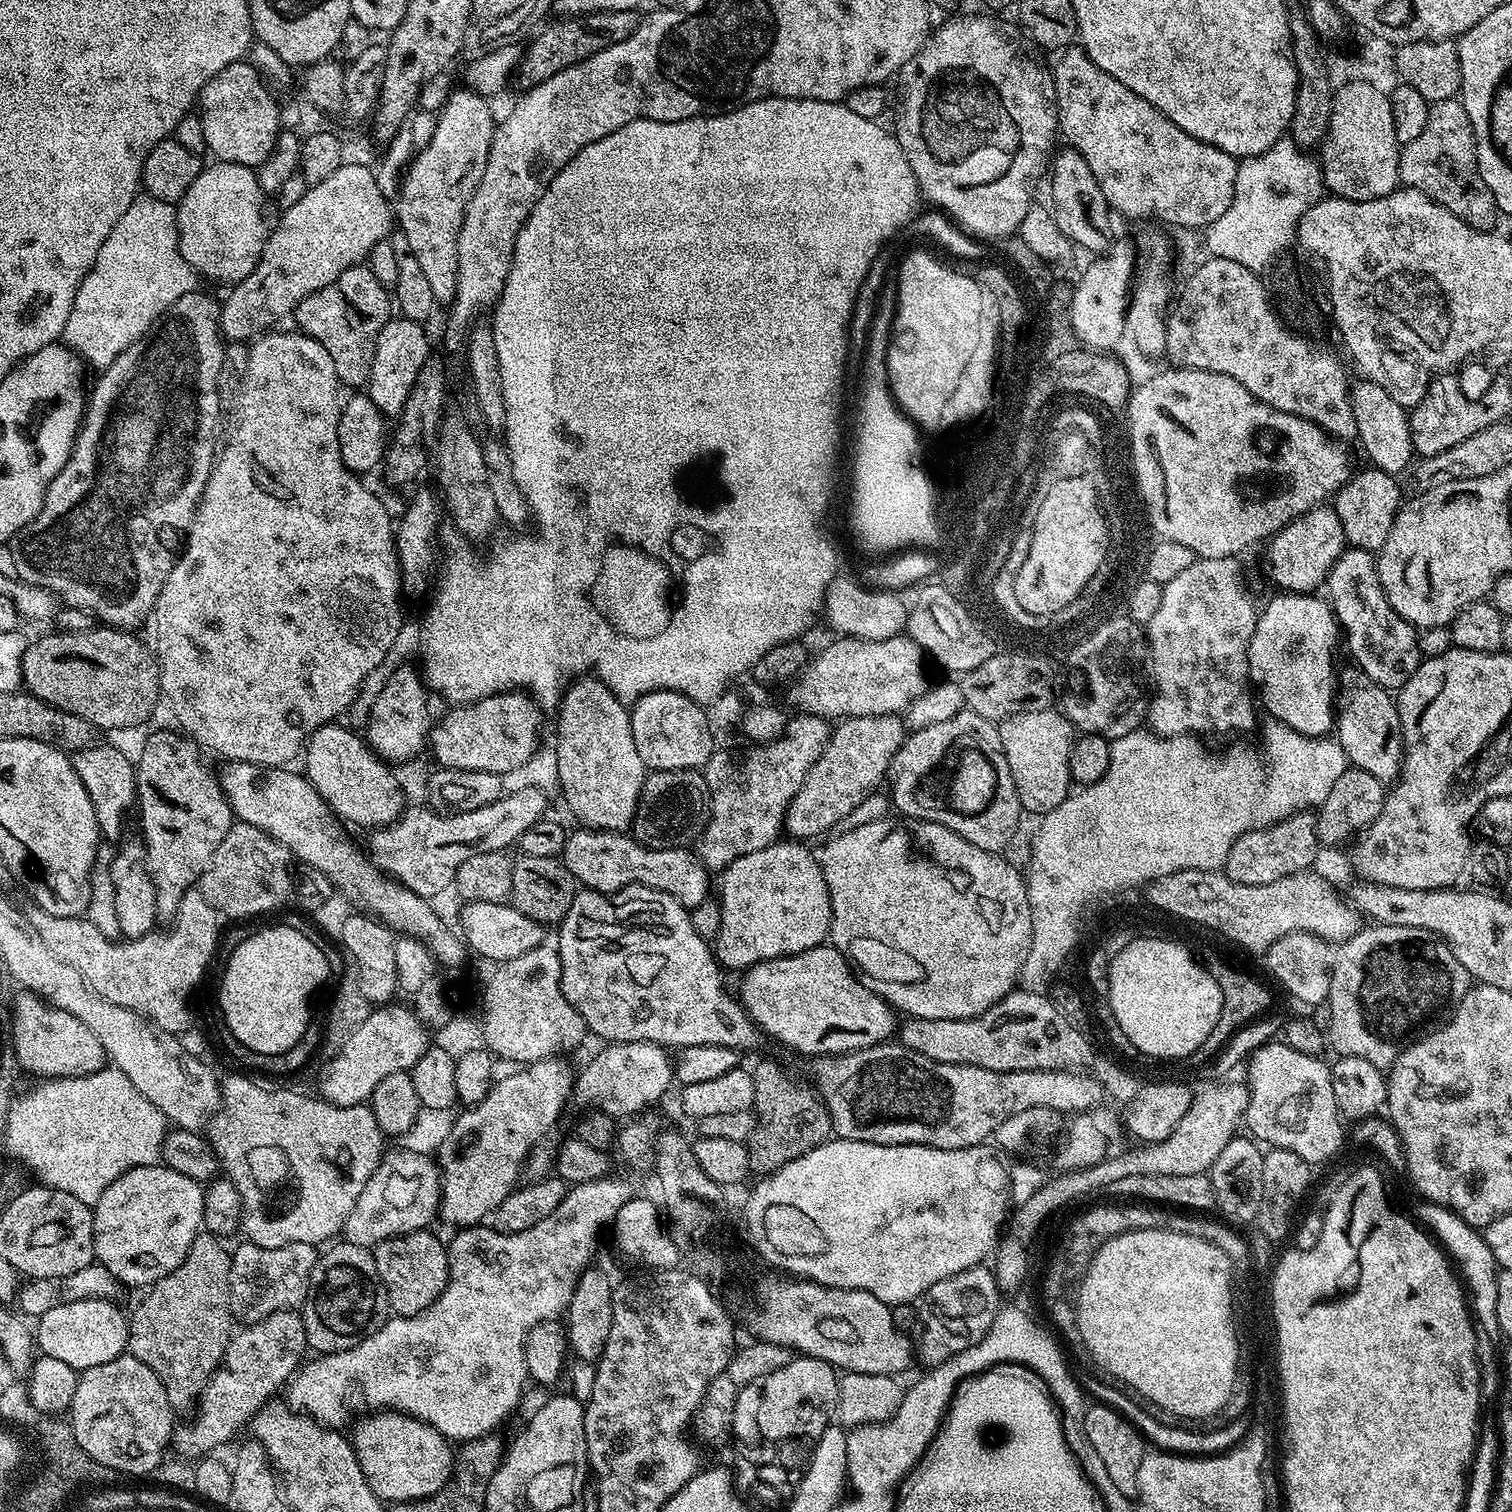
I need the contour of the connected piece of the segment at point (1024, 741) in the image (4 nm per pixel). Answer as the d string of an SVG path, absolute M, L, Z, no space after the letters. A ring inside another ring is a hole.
M1058 711L1023 712L999 721L1002 750L1018 790L1021 809L1025 813L1045 814L1054 810L1070 794L1070 750L1074 739L1072 721Z

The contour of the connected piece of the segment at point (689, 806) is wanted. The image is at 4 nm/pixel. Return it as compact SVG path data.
M694 768L649 771L644 777L630 835L647 848L682 848L691 845L708 825L711 801L712 791L708 789L703 771Z

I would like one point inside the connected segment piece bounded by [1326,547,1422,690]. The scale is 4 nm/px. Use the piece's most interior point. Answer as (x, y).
(1386, 647)

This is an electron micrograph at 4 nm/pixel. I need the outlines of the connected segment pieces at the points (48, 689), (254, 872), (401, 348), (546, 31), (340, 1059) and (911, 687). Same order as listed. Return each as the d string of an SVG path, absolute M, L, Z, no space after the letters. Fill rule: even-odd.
M95 626L84 632L59 630L53 636L40 636L36 641L32 640L27 645L24 657L21 660L21 674L23 676L23 687L31 692L32 695L38 697L42 702L54 706L58 710L66 710L70 714L78 714L78 718L86 718L86 722L90 722L93 728L97 730L103 730L103 728L132 728L135 724L144 724L151 718L152 711L156 708L156 703L162 700L162 693L160 691L160 661L156 659L155 651L149 645L147 648L136 637L136 634L119 628Z
M243 822L233 823L226 838L218 842L218 850L214 850L208 867L200 875L198 891L217 913L225 917L252 918L248 916L272 912L294 892L294 873L288 860L288 849L273 836Z
M390 318L378 334L366 394L385 417L395 417L402 411L418 372L422 370L423 363L430 357L428 336L424 333L424 327L425 325L418 320Z
M610 10L609 12L595 12L585 16L569 16L567 18L553 19L553 24L548 24L532 41L528 48L523 49L520 62L516 66L514 80L521 85L521 89L527 90L538 86L546 78L554 78L562 70L566 70L575 64L581 64L586 58L606 50L606 46L614 46L634 30L638 30L642 19L640 12L630 10Z
M400 1002L377 1007L368 1015L366 1022L350 1034L343 1048L327 1061L328 1065L320 1076L319 1099L343 1108L371 1101L374 1086L378 1086L382 1078L411 1070L418 1058L426 1054L430 1047L428 1034L429 1029L411 1007L403 1008Z
M899 634L885 640L862 640L847 636L836 638L820 653L809 659L805 669L791 681L792 700L801 713L825 718L847 718L850 716L881 716L882 714L900 714L907 709L911 701L917 700L930 687L930 679L924 673L926 654L906 634Z

